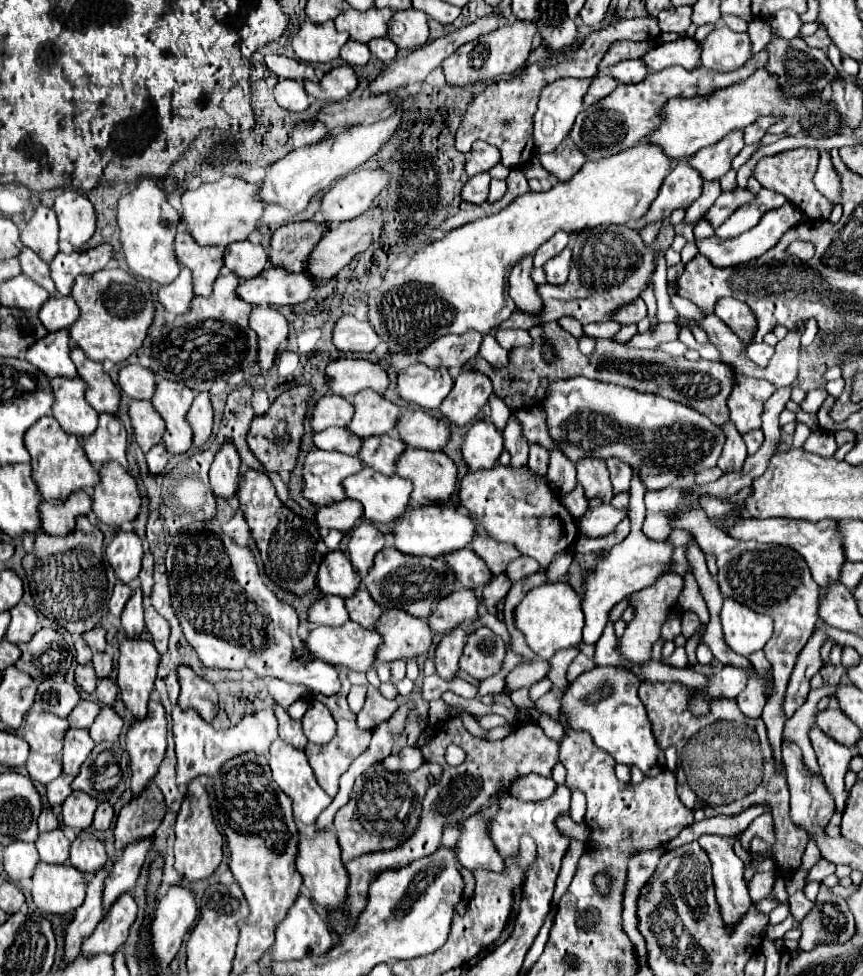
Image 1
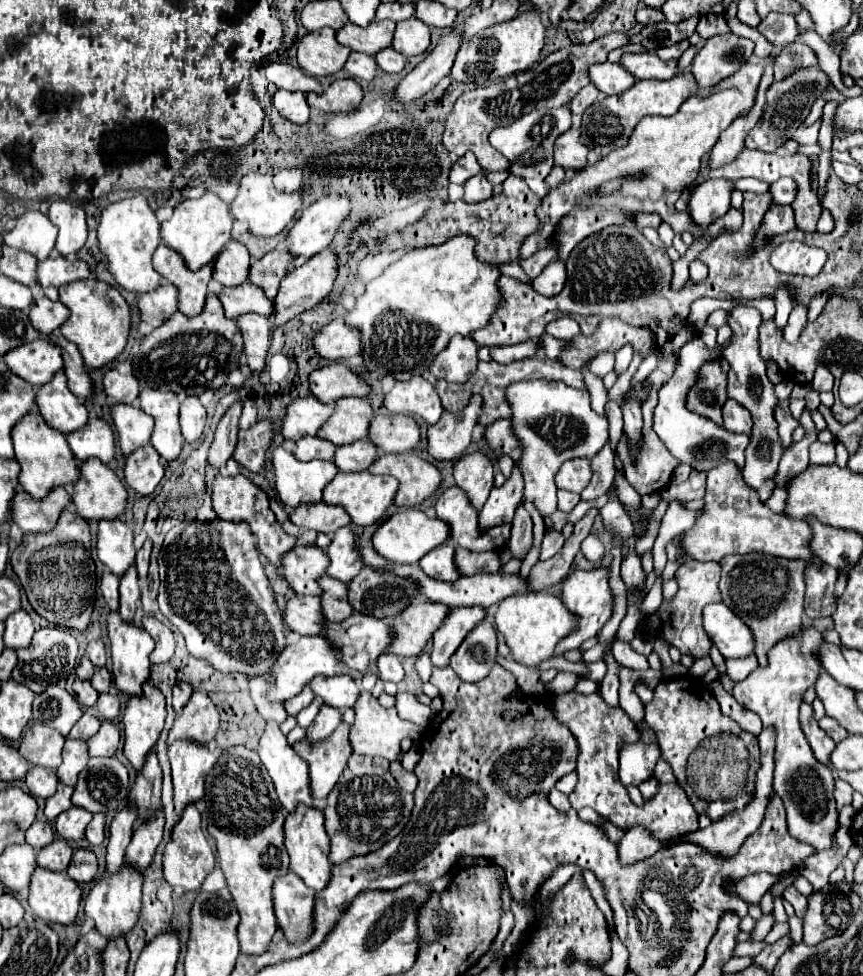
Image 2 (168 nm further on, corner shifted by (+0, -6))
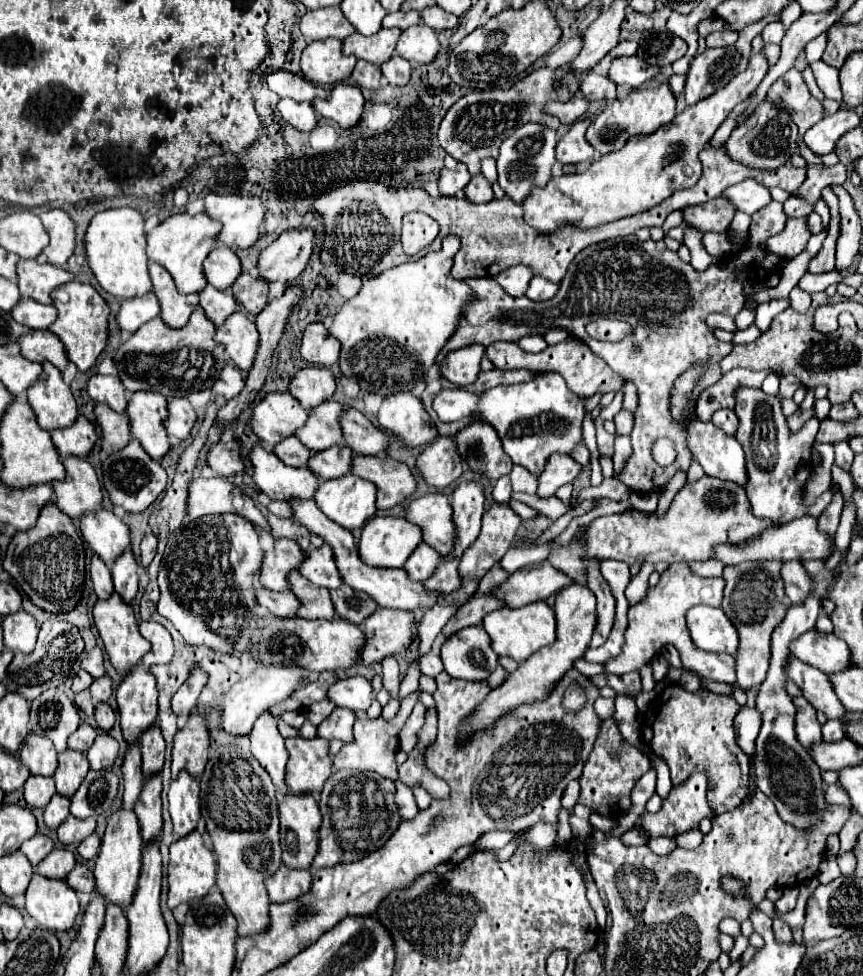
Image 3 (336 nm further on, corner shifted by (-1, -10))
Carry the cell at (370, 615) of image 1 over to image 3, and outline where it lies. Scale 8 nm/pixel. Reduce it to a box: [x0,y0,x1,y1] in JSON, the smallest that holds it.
[290,570,336,620]

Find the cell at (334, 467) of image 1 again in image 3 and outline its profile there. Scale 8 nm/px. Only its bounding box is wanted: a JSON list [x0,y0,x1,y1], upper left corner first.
[250,446,318,500]

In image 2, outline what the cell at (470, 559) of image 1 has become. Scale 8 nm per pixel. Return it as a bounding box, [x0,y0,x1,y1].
[419,541,459,582]

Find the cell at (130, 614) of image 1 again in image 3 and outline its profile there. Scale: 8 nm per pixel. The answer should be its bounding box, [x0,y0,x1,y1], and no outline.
[112,550,138,604]

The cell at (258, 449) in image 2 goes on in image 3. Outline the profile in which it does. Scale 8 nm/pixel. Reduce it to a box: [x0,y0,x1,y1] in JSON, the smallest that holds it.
[208,440,244,478]

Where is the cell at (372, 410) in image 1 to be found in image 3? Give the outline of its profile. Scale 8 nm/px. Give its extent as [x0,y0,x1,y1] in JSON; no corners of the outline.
[296,400,348,452]

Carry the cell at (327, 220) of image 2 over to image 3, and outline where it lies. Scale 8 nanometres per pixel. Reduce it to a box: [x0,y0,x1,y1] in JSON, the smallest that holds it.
[258,228,316,282]

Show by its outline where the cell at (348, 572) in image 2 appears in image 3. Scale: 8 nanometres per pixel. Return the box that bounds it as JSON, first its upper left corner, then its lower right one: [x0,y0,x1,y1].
[300,544,344,590]

